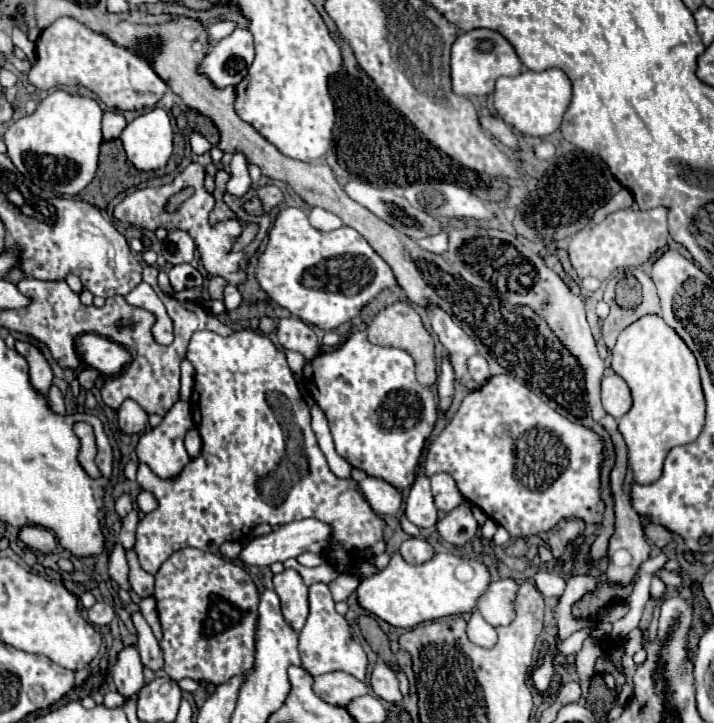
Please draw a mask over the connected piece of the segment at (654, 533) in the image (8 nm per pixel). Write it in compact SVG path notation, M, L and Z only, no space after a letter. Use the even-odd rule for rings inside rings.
M645 523L645 525L643 525L643 531L645 531L645 535L647 535L657 547L665 547L665 545L671 541L671 533L669 533L665 527L661 527L661 525Z

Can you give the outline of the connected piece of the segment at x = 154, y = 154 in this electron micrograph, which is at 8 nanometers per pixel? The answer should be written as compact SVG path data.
M161 107L141 111L121 133L127 159L141 171L155 171L173 151L171 117Z

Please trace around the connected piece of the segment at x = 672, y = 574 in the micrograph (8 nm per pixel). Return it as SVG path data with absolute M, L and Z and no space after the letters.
M657 571L657 573L665 581L667 587L681 587L681 583L683 583L681 573L677 573L677 571Z

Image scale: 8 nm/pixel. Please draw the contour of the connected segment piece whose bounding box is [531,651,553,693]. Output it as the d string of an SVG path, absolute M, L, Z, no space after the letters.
M549 651L547 653L547 657L545 657L545 661L543 661L543 667L537 667L535 671L533 671L533 685L535 685L535 689L537 691L545 691L547 687L549 687L549 683L551 683L551 675L553 675L553 653Z

